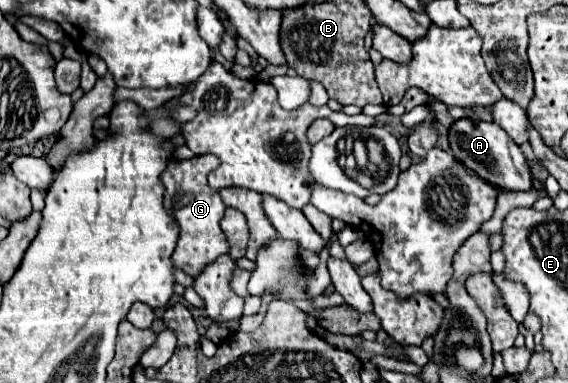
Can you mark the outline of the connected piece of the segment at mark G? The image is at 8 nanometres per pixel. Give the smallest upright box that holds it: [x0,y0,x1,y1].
[160,154,230,276]

